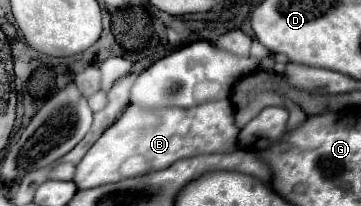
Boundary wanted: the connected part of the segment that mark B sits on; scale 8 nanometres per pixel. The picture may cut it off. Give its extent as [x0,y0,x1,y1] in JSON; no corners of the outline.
[73,100,239,190]

